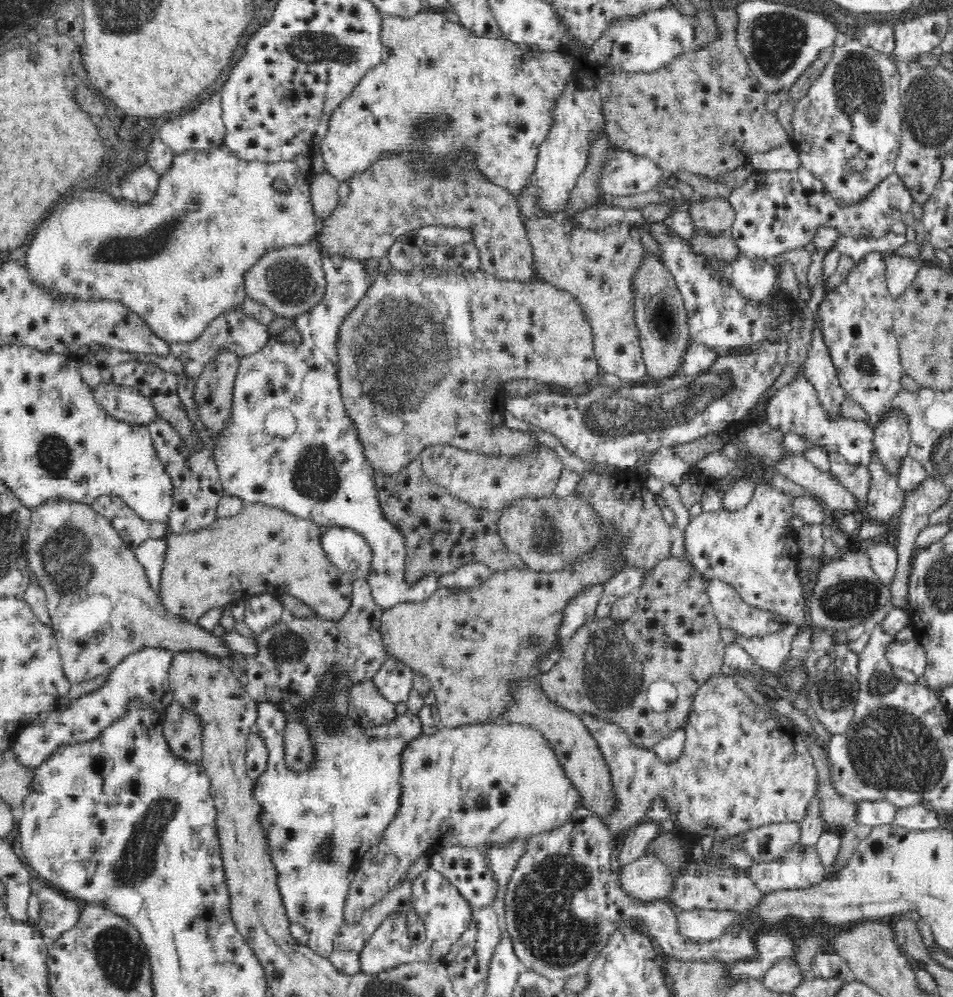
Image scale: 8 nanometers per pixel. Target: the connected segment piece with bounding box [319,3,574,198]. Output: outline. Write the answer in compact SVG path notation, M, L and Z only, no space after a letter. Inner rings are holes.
M424 3L413 15L392 15L390 13L381 14L380 17L380 40L384 48L388 48L388 60L382 62L376 68L369 69L358 84L351 90L351 93L332 111L329 118L329 125L320 141L321 162L323 162L324 170L336 176L338 181L347 179L353 172L363 171L368 165L381 155L382 151L404 151L407 152L408 160L411 160L412 167L423 167L425 162L432 157L440 157L449 153L460 151L460 148L472 148L476 152L476 165L482 169L484 175L492 183L498 183L502 187L508 188L512 195L519 197L519 190L528 184L528 180L532 179L537 159L537 150L544 137L548 134L551 125L551 108L556 102L555 98L559 92L568 84L574 82L572 74L572 65L560 55L550 54L549 52L540 52L535 49L525 49L525 47L504 40L501 36L498 38L490 38L476 36L462 24L452 23L446 17L446 9L437 10L432 6ZM444 113L451 117L451 124L446 130L439 132L420 131L419 126L415 126L420 120L428 120L432 117Z

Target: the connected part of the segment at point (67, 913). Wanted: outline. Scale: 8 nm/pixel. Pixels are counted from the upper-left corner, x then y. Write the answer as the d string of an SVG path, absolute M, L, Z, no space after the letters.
M41 888L40 920L38 928L50 941L55 941L80 922L82 908L70 897L52 888Z

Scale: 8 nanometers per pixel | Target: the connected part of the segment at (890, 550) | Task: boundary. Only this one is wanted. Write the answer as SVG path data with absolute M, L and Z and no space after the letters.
M872 542L872 544L865 546L865 556L873 571L880 577L880 580L888 588L891 588L898 562L896 548L888 546L884 542Z

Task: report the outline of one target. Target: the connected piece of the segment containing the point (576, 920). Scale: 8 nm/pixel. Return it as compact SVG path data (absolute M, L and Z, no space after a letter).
M578 804L561 825L530 836L528 850L520 858L516 872L508 884L504 914L504 926L513 937L514 949L523 967L536 968L553 981L562 981L574 974L586 973L592 962L608 946L612 934L618 932L626 922L632 922L662 948L665 956L672 956L676 960L709 960L710 957L727 963L756 960L756 956L760 955L757 946L759 931L752 924L749 925L742 920L732 921L722 936L709 941L705 946L698 946L696 942L688 942L680 936L677 909L667 900L648 902L635 900L629 896L621 884L620 876L614 872L612 866L612 854L619 848L619 841L620 838L610 830L603 819L594 816L581 804Z

